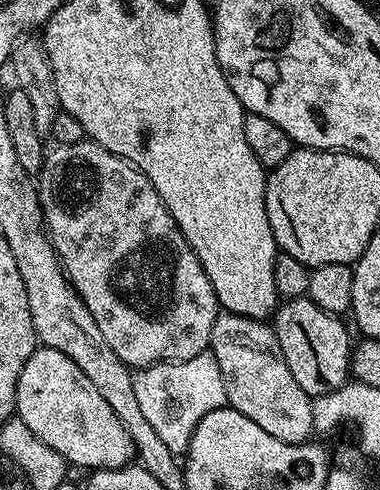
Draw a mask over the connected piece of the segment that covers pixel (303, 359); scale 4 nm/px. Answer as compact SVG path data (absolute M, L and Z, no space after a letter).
M308 295L296 296L293 300L278 303L271 317L271 327L283 350L283 358L295 377L295 382L303 386L303 390L310 398L335 391L350 379L351 343L349 344L349 332L345 329L345 322L340 316L333 316L327 310L319 310L319 306L315 306L315 302L311 302Z

